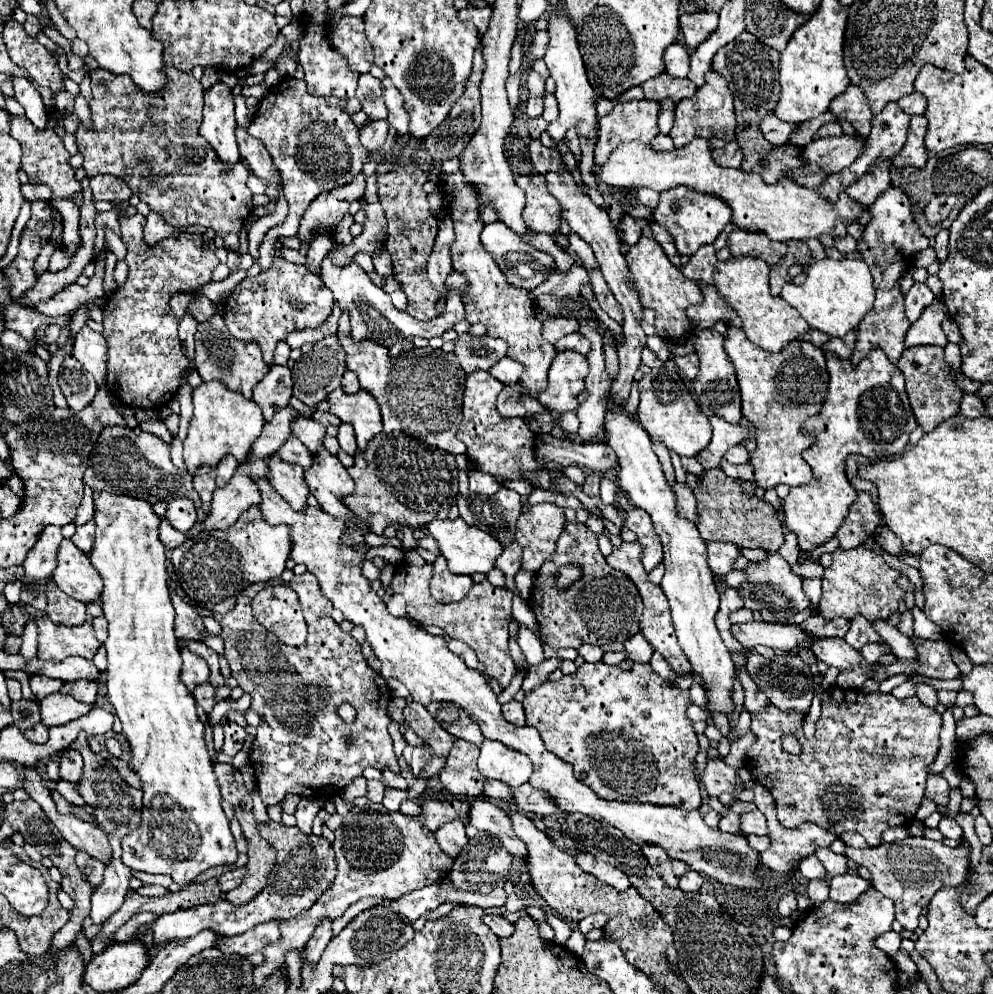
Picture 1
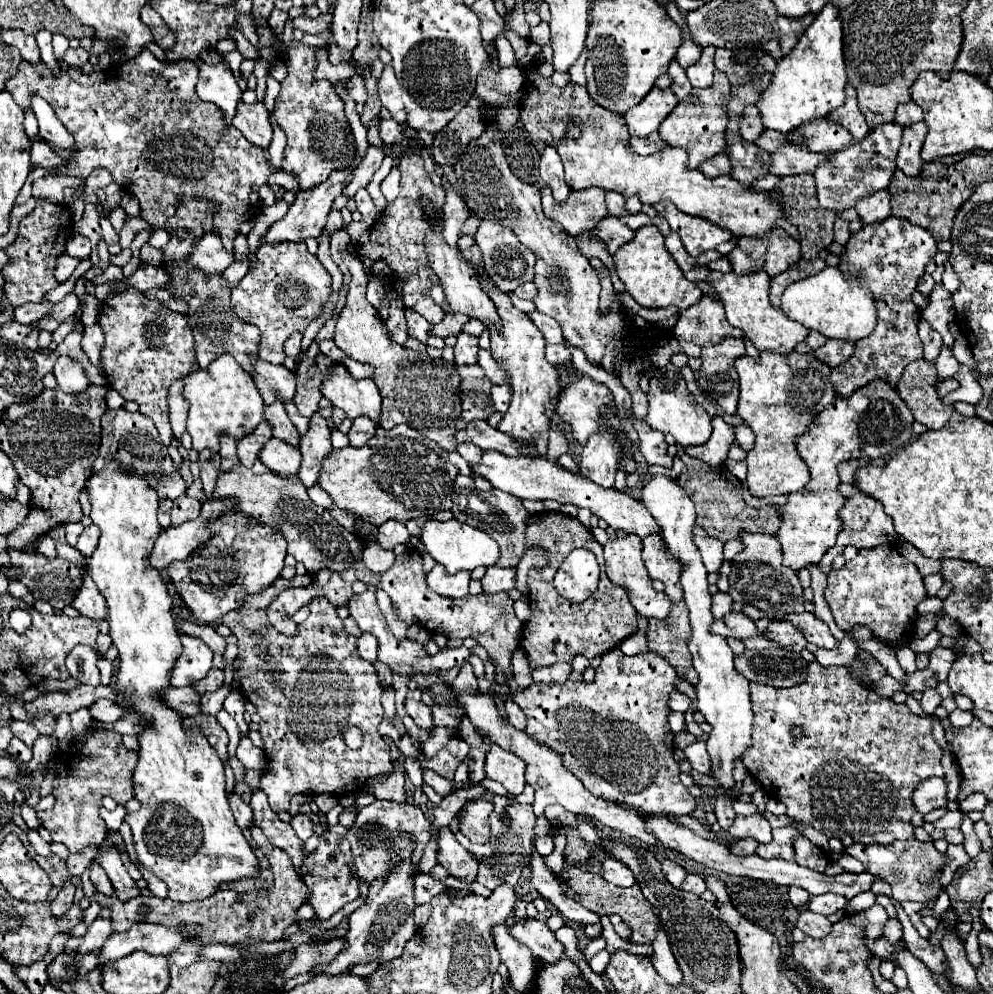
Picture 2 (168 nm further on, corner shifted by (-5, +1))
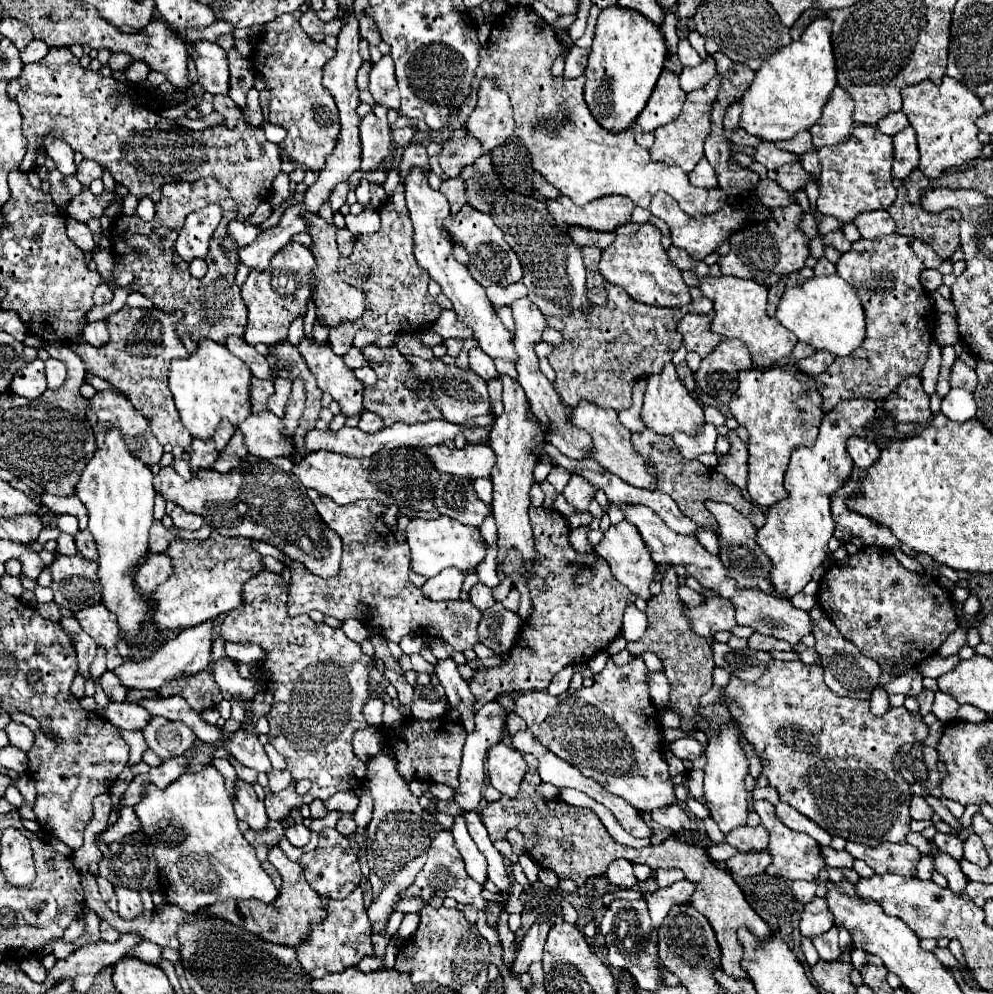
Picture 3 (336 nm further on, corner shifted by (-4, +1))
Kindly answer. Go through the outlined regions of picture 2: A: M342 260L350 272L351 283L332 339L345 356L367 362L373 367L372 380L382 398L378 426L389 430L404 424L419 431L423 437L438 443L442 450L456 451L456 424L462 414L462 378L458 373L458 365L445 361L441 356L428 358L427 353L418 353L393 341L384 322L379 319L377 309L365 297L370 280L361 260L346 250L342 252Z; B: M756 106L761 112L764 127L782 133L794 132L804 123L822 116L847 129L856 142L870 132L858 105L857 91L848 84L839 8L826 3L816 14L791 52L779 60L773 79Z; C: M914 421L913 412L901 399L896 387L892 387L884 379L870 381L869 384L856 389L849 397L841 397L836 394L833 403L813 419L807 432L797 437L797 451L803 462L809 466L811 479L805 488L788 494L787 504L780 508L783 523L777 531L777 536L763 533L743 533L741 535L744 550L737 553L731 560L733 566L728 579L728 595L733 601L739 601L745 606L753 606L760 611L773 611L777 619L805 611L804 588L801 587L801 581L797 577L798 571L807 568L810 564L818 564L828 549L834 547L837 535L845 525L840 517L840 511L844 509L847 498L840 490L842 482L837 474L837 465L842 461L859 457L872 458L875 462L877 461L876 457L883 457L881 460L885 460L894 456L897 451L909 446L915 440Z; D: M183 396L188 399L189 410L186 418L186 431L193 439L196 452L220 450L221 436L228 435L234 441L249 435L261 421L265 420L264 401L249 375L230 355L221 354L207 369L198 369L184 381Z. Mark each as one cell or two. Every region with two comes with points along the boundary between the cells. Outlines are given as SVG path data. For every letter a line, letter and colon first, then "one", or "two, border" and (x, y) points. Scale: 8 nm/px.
A: one
B: two, border (848, 84), (844, 88), (844, 101), (825, 115)
C: two, border (776, 536), (780, 544), (781, 560), (797, 572)
D: one

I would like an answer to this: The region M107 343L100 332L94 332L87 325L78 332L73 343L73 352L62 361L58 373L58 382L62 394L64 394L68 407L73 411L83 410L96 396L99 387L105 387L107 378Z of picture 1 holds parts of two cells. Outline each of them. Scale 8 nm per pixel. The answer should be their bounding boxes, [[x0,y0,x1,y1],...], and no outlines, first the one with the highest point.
[[71,325,108,387],[58,356,99,411]]

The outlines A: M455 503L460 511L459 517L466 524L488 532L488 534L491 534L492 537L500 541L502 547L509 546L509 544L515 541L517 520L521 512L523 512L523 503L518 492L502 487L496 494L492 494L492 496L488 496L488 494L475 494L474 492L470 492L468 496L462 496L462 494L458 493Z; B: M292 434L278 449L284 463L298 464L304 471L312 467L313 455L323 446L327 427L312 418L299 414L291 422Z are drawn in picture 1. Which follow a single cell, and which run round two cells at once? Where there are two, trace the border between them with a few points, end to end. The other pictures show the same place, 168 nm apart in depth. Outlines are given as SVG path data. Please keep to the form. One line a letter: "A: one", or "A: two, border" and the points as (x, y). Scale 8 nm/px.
A: one
B: two, border (292, 434), (303, 444), (313, 454)

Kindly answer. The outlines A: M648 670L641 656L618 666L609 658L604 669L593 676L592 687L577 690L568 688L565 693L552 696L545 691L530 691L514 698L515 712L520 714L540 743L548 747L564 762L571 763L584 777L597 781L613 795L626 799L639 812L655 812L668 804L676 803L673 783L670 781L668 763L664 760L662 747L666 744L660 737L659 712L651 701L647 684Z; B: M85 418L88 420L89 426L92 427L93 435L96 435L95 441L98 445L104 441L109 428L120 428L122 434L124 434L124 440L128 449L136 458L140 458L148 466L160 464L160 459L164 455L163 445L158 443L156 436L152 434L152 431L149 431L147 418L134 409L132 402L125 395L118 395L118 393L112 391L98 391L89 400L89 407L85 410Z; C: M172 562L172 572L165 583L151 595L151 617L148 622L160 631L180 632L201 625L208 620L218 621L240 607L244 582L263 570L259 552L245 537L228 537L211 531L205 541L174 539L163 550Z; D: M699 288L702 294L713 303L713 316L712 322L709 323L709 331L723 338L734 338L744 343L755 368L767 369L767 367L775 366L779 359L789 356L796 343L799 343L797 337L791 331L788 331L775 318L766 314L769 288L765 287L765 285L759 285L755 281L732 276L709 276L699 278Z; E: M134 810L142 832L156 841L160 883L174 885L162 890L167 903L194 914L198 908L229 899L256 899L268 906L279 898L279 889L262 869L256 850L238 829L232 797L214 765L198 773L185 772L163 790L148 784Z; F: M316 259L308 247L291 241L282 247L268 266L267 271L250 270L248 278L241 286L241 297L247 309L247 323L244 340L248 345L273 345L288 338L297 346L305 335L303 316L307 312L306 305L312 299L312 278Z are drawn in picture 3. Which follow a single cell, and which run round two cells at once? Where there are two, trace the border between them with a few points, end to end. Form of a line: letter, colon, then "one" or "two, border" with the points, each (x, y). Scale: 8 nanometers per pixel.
A: one
B: one
C: one
D: one
E: one
F: two, border (302, 316), (299, 315), (290, 324), (286, 333), (287, 337)

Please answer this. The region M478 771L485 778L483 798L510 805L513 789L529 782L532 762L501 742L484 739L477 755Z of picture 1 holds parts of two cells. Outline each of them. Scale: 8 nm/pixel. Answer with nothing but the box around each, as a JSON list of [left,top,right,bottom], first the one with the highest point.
[[477,739,533,789],[483,779,513,805]]

